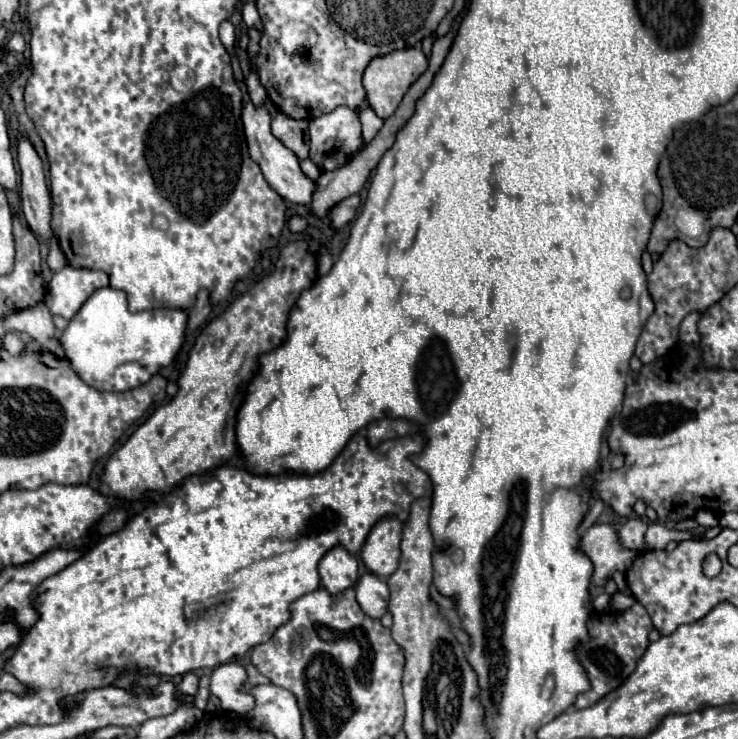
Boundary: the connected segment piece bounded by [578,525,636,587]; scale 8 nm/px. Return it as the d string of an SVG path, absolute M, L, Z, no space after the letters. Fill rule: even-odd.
M592 525L588 531L582 533L578 549L594 565L594 587L604 587L614 571L626 571L636 557L634 551L628 551L618 543L618 535L612 525Z

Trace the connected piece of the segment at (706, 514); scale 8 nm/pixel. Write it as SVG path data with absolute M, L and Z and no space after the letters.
M702 509L700 513L696 513L696 521L702 527L716 527L718 525L718 517L712 511L706 511L706 509Z

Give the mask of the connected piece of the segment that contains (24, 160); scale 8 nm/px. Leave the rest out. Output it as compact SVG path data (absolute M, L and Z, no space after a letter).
M22 139L18 143L16 153L20 165L20 197L22 197L22 211L26 223L36 237L50 241L54 237L50 227L52 201L42 171L42 161L28 139Z

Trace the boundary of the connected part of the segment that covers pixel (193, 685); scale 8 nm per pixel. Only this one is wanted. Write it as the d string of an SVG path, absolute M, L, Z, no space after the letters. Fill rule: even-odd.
M188 673L188 675L184 675L182 683L178 685L176 697L180 697L180 695L196 695L196 691L198 691L198 677L194 673Z

